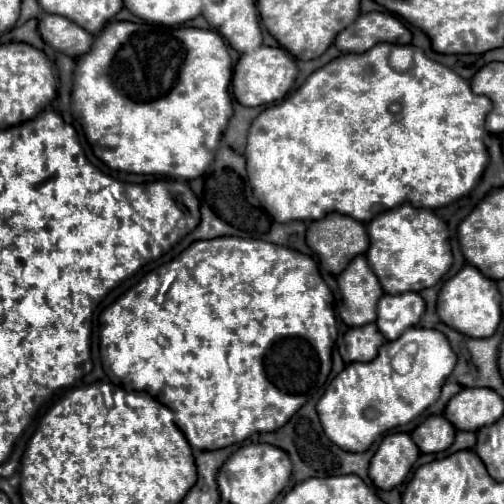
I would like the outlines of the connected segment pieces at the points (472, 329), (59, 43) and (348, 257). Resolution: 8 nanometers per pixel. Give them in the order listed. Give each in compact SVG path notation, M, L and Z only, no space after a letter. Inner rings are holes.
M465 264L439 290L437 314L441 322L471 338L489 338L495 334L501 320L501 294L491 278L485 278L475 266Z
M43 14L39 18L39 34L51 48L73 58L85 54L93 42L93 36L87 30L81 30L81 26L57 14Z
M329 214L321 220L315 220L309 224L309 230L307 230L307 244L309 248L317 254L319 258L319 264L325 272L337 276L345 270L345 266L359 254L365 254L367 248L369 248L369 236L367 236L367 230L365 230L365 224L349 218L349 216L343 216L343 214Z

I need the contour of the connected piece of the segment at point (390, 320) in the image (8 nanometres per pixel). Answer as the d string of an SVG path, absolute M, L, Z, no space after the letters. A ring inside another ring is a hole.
M405 292L405 294L395 294L395 296L385 294L377 306L377 326L387 340L397 340L403 330L419 322L423 312L425 312L425 302L417 292Z

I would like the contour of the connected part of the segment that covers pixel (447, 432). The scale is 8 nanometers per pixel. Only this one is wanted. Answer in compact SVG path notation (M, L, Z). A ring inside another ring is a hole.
M429 416L429 418L425 418L423 424L419 424L411 432L411 438L419 446L421 452L437 454L437 452L447 450L453 444L455 428L443 416Z

